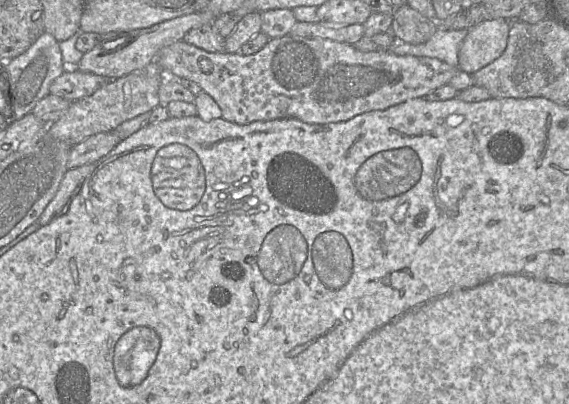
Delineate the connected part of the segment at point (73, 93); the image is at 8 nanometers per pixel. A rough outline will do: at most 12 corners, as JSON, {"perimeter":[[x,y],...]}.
{"perimeter":[[67,68],[49,94],[76,101],[112,79]]}

